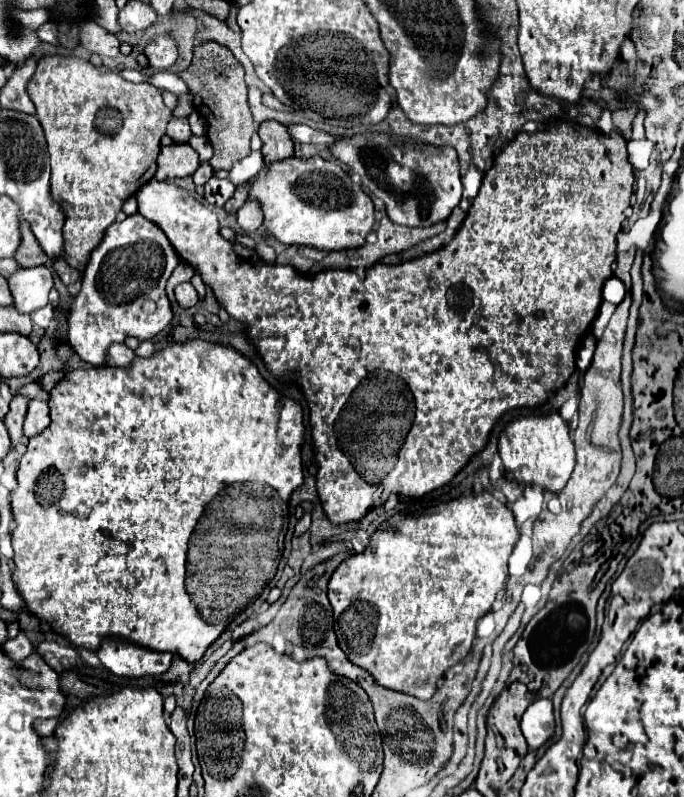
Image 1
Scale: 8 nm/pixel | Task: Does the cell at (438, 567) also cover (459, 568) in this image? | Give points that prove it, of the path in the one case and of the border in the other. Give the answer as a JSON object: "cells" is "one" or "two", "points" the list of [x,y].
{"cells":"one","points":[[448,574]]}

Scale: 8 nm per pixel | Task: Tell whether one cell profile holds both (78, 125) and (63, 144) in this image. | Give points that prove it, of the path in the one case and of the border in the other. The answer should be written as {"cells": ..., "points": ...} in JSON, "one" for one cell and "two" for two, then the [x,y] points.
{"cells":"one","points":[[75,136]]}

